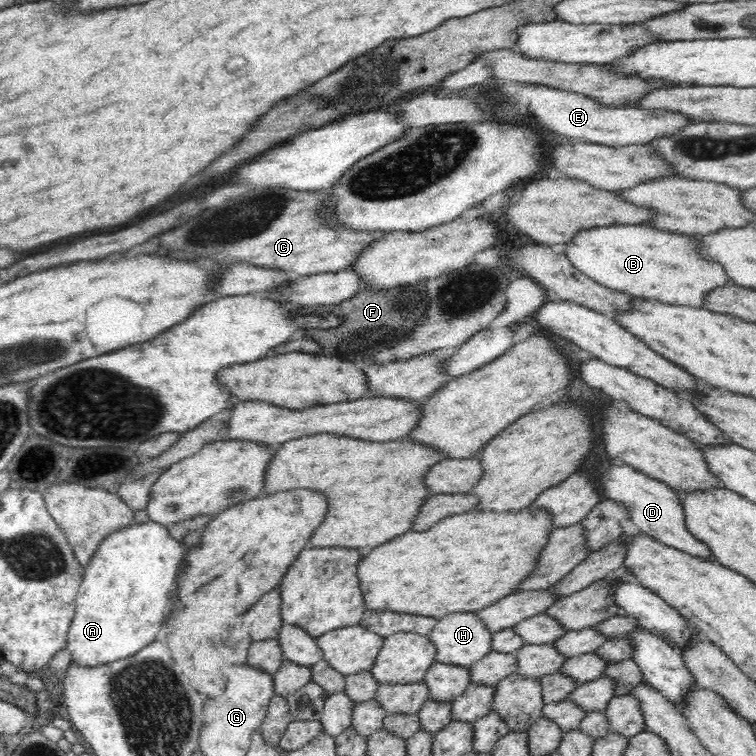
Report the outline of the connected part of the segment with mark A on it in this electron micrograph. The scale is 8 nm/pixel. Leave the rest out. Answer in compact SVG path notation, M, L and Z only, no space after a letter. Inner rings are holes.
M154 521L132 523L102 540L85 566L84 578L77 592L76 612L66 640L66 648L71 654L70 664L86 667L108 664L132 656L154 642L171 608L170 594L176 586L184 552L183 543L172 538L166 526Z

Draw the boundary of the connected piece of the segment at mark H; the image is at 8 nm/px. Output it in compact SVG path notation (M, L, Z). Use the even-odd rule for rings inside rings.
M457 612L439 619L438 624L427 636L436 645L437 652L434 662L468 667L490 652L492 634L493 632L486 627L486 624L482 623L482 619L476 613Z

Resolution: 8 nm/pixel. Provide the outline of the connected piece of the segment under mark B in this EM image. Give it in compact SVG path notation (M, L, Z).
M620 224L620 226L582 230L564 246L563 254L579 271L608 288L638 299L702 309L710 290L732 283L722 264L718 261L708 261L696 251L695 235L683 235L646 224Z

